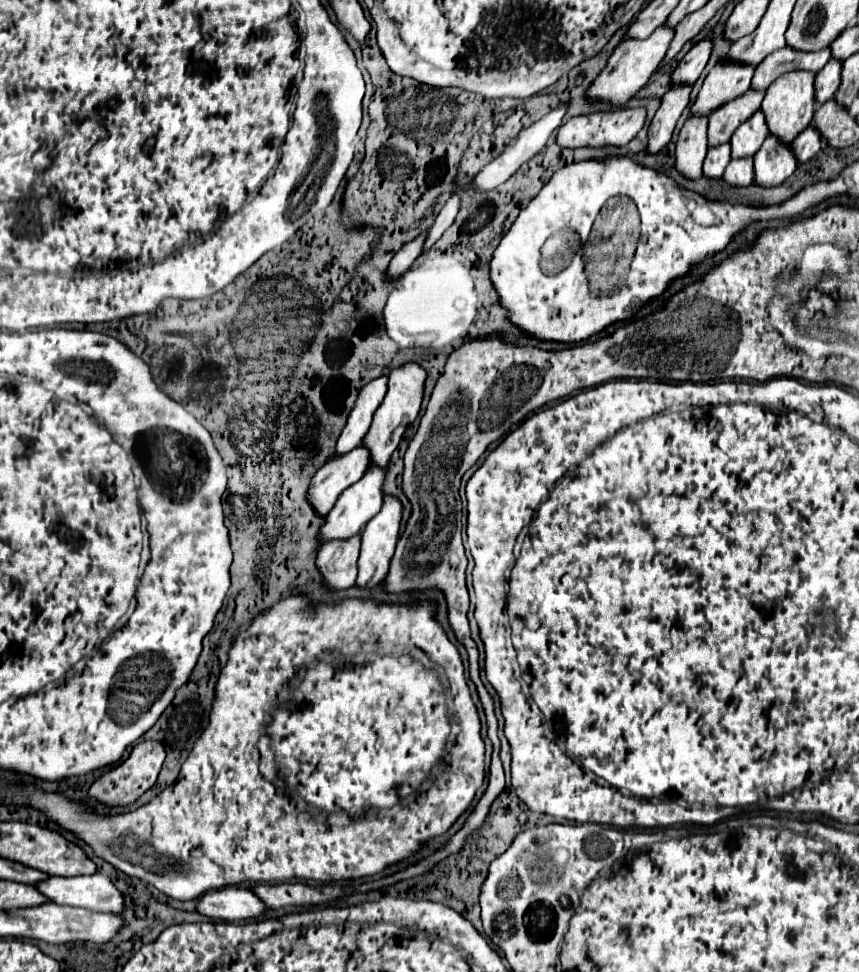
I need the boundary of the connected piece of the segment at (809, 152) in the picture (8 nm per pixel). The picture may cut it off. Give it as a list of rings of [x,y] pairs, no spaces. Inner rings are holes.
[[[813,126],[805,128],[793,140],[793,152],[797,152],[797,164],[803,164],[803,162],[811,160],[819,152],[819,148],[821,148],[821,136]]]

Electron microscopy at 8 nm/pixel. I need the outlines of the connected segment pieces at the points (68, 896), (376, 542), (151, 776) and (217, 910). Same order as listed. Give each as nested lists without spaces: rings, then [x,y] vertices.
[[[103,874],[93,876],[73,876],[73,878],[57,878],[49,876],[41,884],[33,884],[39,888],[47,900],[57,904],[81,906],[95,912],[113,912],[119,914],[123,904],[123,894],[113,886],[113,882]]]
[[[385,496],[381,512],[373,516],[373,520],[361,532],[357,586],[375,588],[385,580],[399,538],[399,522],[401,502],[393,496]]]
[[[155,740],[139,742],[139,744],[133,746],[133,750],[131,750],[131,754],[125,762],[121,762],[117,768],[111,768],[99,780],[93,782],[85,800],[91,802],[91,804],[93,802],[103,802],[103,804],[111,804],[111,806],[127,806],[127,804],[135,802],[145,790],[149,790],[155,784],[163,762],[165,762],[163,742],[155,742]]]
[[[221,888],[221,892],[209,892],[197,900],[195,910],[207,918],[239,922],[259,916],[265,904],[249,888]]]

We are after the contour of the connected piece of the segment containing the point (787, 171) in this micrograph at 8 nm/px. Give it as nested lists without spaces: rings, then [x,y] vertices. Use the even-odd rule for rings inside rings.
[[[769,136],[753,156],[753,182],[761,188],[773,188],[783,184],[795,168],[797,164],[791,148]]]

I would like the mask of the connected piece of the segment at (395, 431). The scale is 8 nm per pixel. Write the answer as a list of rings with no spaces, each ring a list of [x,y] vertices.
[[[405,364],[401,368],[391,370],[391,376],[387,380],[387,388],[389,390],[385,394],[385,400],[377,408],[375,418],[373,418],[373,424],[371,424],[371,430],[365,434],[365,440],[363,440],[363,446],[369,448],[369,466],[385,468],[389,464],[389,458],[391,458],[393,450],[399,446],[405,428],[419,414],[421,400],[423,400],[425,378],[427,378],[427,372],[421,366],[417,366],[417,364]]]

